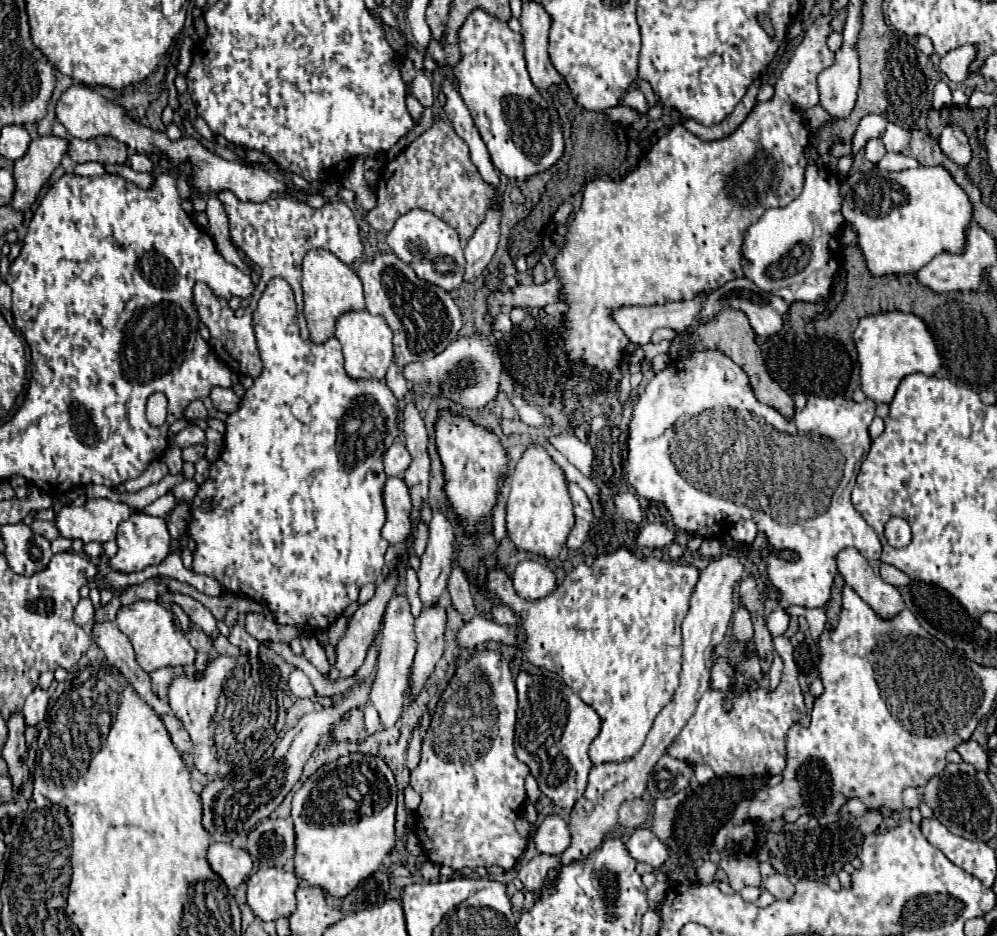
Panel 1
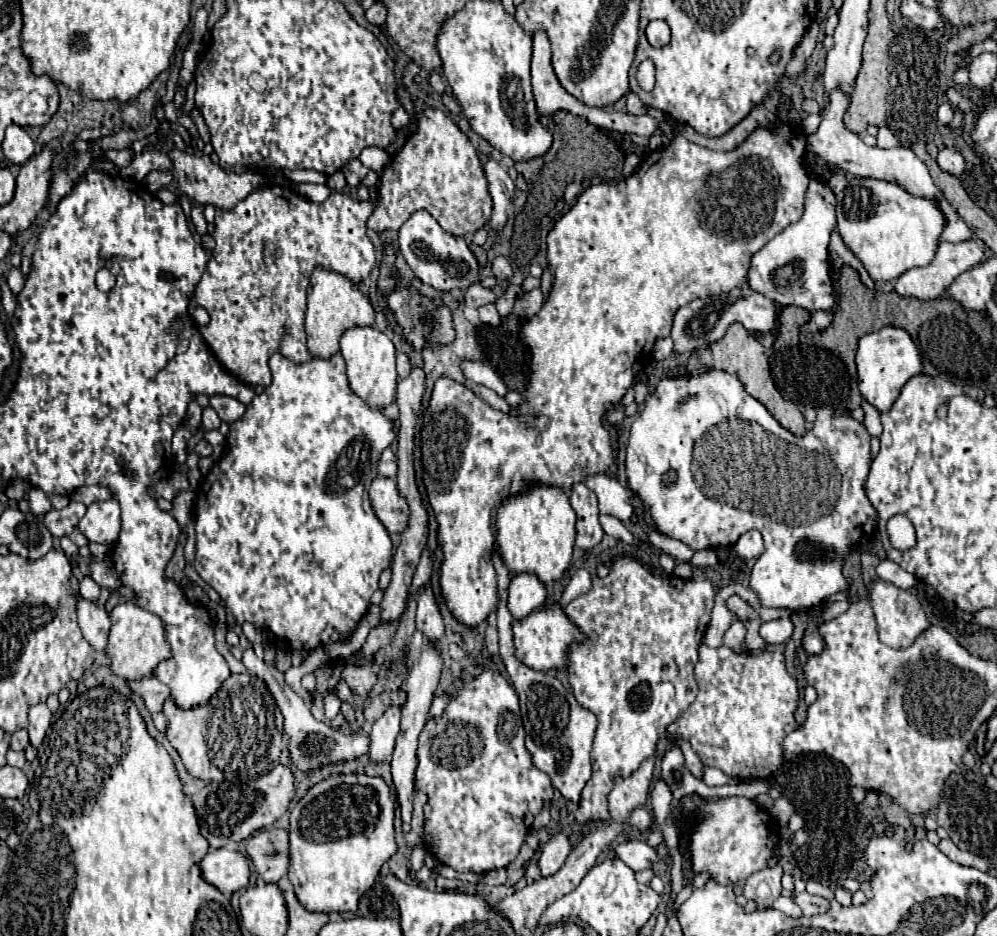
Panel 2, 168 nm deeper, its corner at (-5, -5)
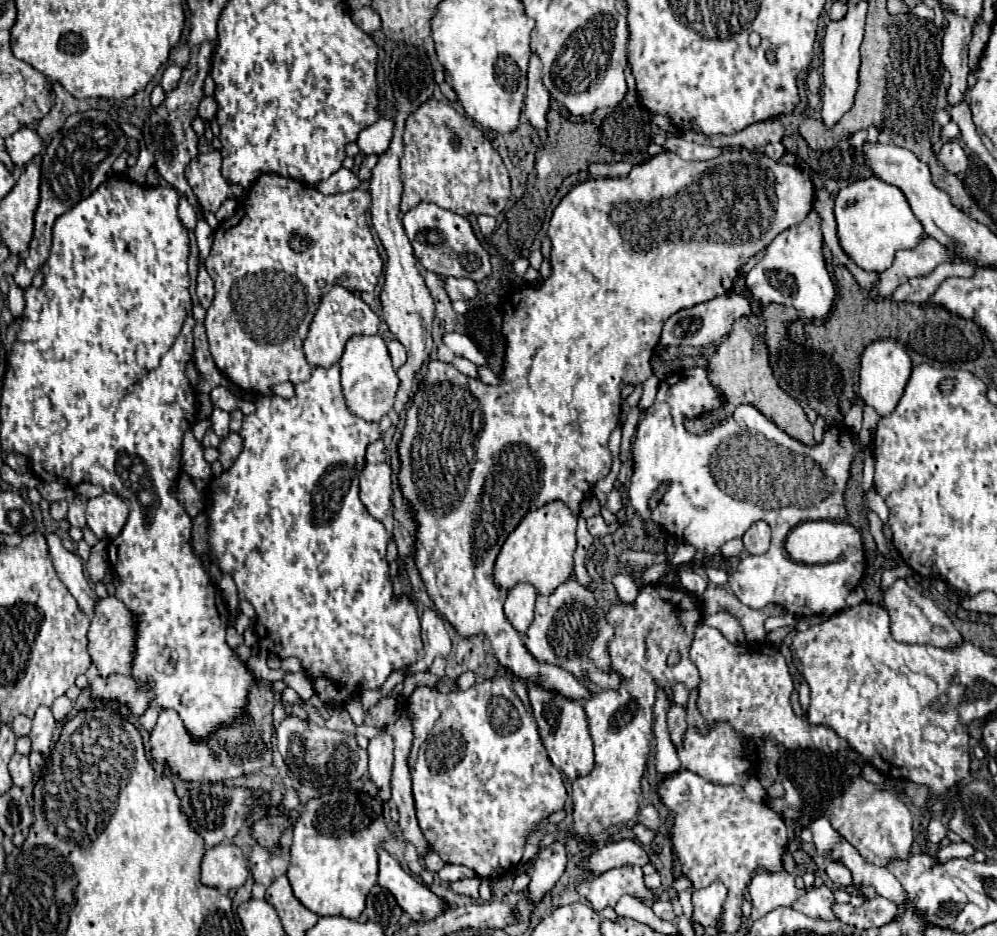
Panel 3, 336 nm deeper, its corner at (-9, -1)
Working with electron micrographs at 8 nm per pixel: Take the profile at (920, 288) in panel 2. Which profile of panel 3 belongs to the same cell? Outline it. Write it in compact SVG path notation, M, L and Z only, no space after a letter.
M925 236L925 240L921 240L917 248L897 252L893 266L879 274L879 282L873 288L871 296L889 296L897 286L901 286L909 278L927 276L935 270L935 266L949 262L955 256L957 254L951 248Z

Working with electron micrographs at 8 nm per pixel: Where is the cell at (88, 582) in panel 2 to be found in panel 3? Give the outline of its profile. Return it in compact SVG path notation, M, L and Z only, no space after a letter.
M99 542L95 548L91 548L91 558L87 562L87 574L89 574L89 578L91 578L93 584L97 584L97 582L103 580L107 566L109 566L107 544Z

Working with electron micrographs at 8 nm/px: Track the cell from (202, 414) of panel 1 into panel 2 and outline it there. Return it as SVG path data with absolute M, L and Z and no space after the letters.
M211 406L203 408L203 426L205 430L217 430L221 426L221 418L217 416L217 412Z

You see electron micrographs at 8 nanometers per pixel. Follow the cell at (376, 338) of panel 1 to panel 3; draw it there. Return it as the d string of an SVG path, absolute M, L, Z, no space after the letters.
M379 334L351 336L347 340L345 352L339 364L341 364L343 394L349 404L349 410L367 422L379 422L393 408L395 394L399 390L399 378L391 364L391 356L389 356L385 340Z

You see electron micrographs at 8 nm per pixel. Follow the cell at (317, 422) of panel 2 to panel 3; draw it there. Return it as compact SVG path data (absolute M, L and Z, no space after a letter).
M333 364L329 368L315 368L313 376L301 384L295 386L295 396L293 398L281 398L281 396L261 396L255 400L255 412L243 418L243 426L239 430L239 436L243 438L243 450L233 462L231 468L223 470L219 478L213 478L209 482L211 492L207 496L207 538L209 538L209 550L217 558L217 564L223 574L229 574L235 584L237 584L237 594L241 600L249 600L257 612L257 622L263 622L265 626L265 636L275 644L275 654L279 658L289 658L297 656L303 664L303 668L309 672L309 676L323 676L323 678L313 678L313 688L317 696L329 704L343 704L351 698L359 698L361 688L381 688L387 676L393 670L399 670L407 666L409 662L413 664L421 652L421 628L419 628L419 616L417 616L417 606L407 604L407 596L397 602L393 600L393 586L389 582L389 564L385 560L385 550L391 540L391 534L385 530L385 526L379 520L373 520L369 512L365 512L365 506L361 504L359 498L359 476L367 464L365 452L367 446L373 444L375 440L381 438L379 422L367 422L357 418L355 414L349 412L345 398L343 398L343 388L341 388L341 370L339 364Z

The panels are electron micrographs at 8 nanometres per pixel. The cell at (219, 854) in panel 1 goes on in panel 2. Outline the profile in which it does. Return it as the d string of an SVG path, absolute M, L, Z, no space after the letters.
M209 850L201 860L201 876L223 894L233 894L249 884L249 860L237 850Z

